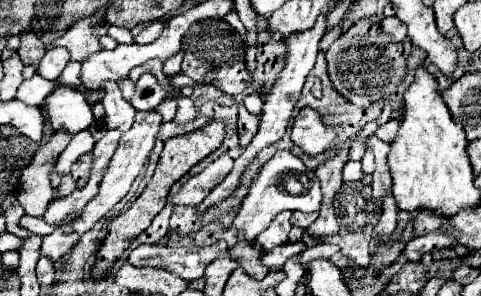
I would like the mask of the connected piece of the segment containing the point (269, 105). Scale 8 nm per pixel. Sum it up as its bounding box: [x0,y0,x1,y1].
[197,17,325,215]

